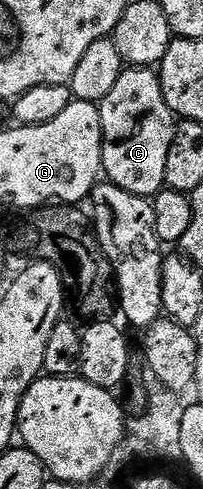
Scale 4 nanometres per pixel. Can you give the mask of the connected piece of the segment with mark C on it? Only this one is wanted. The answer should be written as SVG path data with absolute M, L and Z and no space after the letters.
M150 67L123 68L120 79L112 86L112 92L100 103L102 111L102 171L109 184L120 187L132 195L153 199L161 193L166 176L164 167L168 167L168 151L172 147L176 118L164 99L162 84L157 72Z

